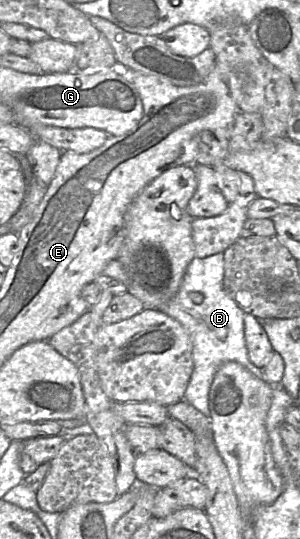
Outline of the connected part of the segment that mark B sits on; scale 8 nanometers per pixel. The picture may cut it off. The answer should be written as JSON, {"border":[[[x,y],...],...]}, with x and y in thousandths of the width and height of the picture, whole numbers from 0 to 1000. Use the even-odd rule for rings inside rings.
{"border":[[[747,469],[687,479],[650,477],[633,486],[590,545],[527,573],[593,596],[633,620],[643,638],[647,683],[617,727],[613,742],[557,755],[563,772],[597,779],[657,809],[710,814],[697,761],[697,727],[723,686],[753,672],[780,670],[840,694],[887,707],[873,686],[827,662],[813,625],[813,579],[743,536]],[[640,542],[667,542],[680,553],[667,564],[633,555]]]}

